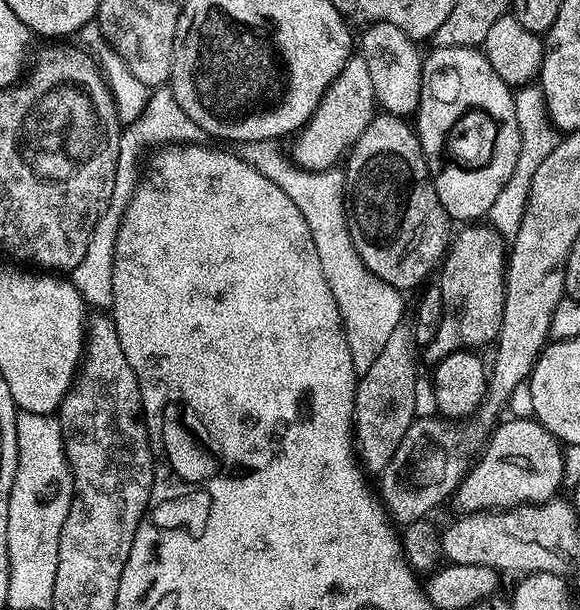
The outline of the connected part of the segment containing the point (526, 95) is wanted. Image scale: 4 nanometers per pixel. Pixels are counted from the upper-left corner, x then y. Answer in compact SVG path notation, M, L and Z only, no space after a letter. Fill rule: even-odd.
M527 84L515 91L514 112L518 116L520 129L518 164L514 164L514 172L510 172L510 180L502 184L502 192L498 192L494 204L490 204L486 215L487 221L505 240L518 236L518 228L522 224L522 212L526 212L526 200L530 196L530 183L534 180L534 172L538 172L542 160L546 160L546 156L554 152L558 141L558 131L548 119L548 110L544 107L544 94L539 85Z

